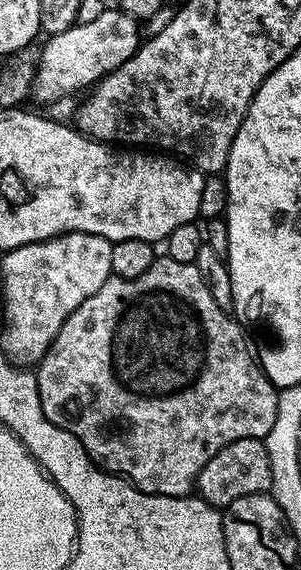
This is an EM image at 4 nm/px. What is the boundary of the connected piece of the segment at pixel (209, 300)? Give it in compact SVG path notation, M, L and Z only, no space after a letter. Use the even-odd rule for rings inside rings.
M156 257L141 277L126 279L112 275L101 289L97 289L97 293L93 293L93 297L89 297L89 301L81 301L81 305L69 313L65 325L61 325L61 333L57 333L45 357L37 364L37 385L41 409L50 423L73 433L92 462L106 472L123 476L146 495L190 496L201 469L217 452L225 449L225 445L242 439L266 440L269 429L273 429L273 421L277 421L279 404L279 391L259 366L244 328L223 311L217 301L213 301L213 293L209 293L209 285L205 285L199 268L194 263L182 263L166 257Z

